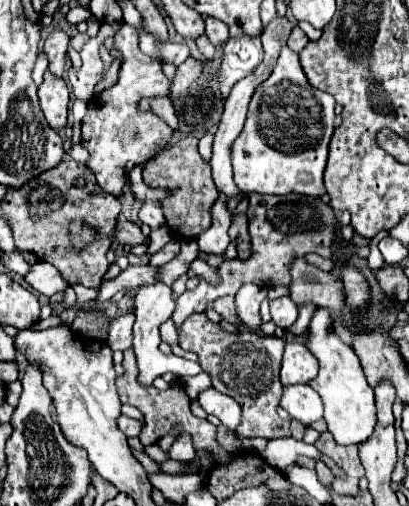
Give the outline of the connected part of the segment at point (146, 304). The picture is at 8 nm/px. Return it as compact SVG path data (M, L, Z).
M165 283L159 285L151 285L151 287L141 287L135 295L135 325L133 325L133 351L137 355L137 367L139 367L139 383L143 385L151 385L155 377L165 375L165 373L181 373L181 377L185 375L199 375L203 369L199 363L195 361L187 361L187 359L179 359L177 355L163 355L159 351L159 327L161 323L165 323L167 319L171 319L173 311L175 311L175 295L173 289Z

